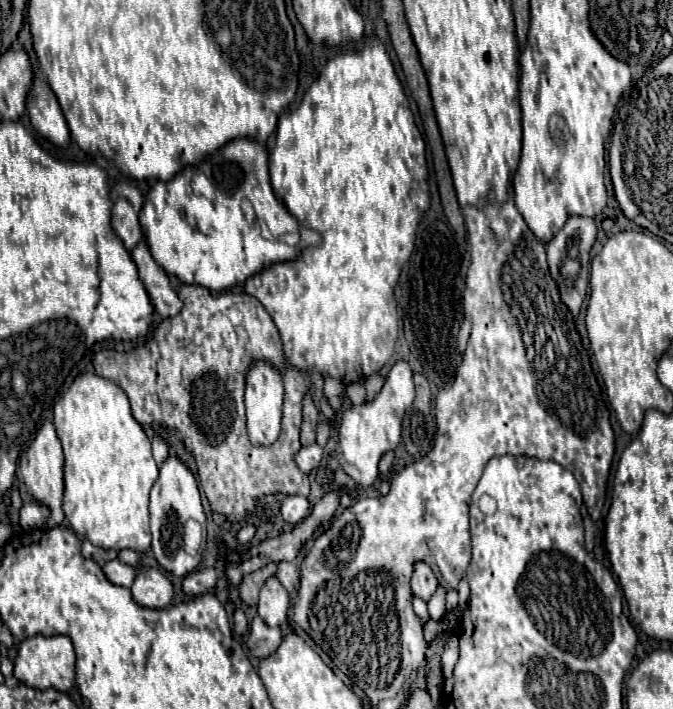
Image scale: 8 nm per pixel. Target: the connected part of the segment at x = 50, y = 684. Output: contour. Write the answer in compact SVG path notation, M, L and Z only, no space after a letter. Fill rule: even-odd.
M37 634L33 638L23 640L21 656L17 654L15 658L15 676L39 690L55 688L57 692L69 692L75 684L75 650L71 638L65 634L55 634L55 636Z

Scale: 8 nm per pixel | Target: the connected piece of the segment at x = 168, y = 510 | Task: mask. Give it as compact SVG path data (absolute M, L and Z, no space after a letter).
M167 456L159 466L159 478L151 490L151 532L153 532L153 554L157 562L173 576L187 576L201 562L201 552L189 554L183 542L183 528L187 520L197 520L205 528L205 510L201 492L191 468L179 456Z

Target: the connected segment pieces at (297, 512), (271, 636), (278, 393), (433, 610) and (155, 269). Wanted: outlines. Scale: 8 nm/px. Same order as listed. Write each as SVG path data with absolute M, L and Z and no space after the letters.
M285 496L281 500L279 512L287 524L297 524L309 514L309 500L305 496Z
M255 616L249 628L249 638L247 638L247 648L255 658L267 658L271 652L277 650L277 646L283 640L283 632L279 626L271 628L265 626L265 622Z
M257 360L247 370L245 378L245 410L247 410L247 436L255 446L269 446L279 436L281 410L283 410L283 376L269 360Z
M439 586L439 588L435 590L435 594L433 594L433 598L431 598L427 604L429 604L429 616L431 616L433 620L441 620L443 614L447 612L447 610L445 610L445 588Z
M141 240L135 250L131 252L131 258L137 266L137 272L139 272L139 278L153 302L153 308L159 316L163 318L169 318L169 316L175 316L179 314L181 310L181 300L177 296L177 292L173 290L171 282L169 282L169 276L163 272L163 268L159 268L153 260L153 256L149 254L147 250L147 244Z

